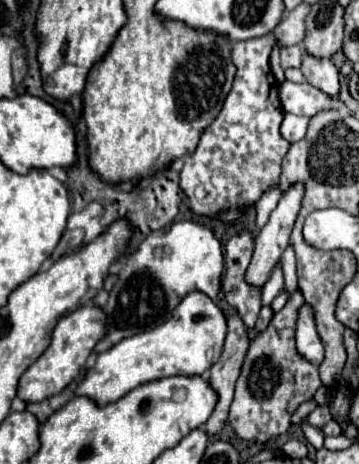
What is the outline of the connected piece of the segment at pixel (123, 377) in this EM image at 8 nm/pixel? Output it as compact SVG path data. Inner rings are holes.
M198 291L188 293L164 325L126 337L108 351L100 353L94 367L74 389L74 395L88 395L88 399L96 399L96 403L104 407L104 403L114 403L128 391L150 381L172 375L202 375L212 367L212 363L216 363L216 359L220 359L226 329L224 313L208 295Z

